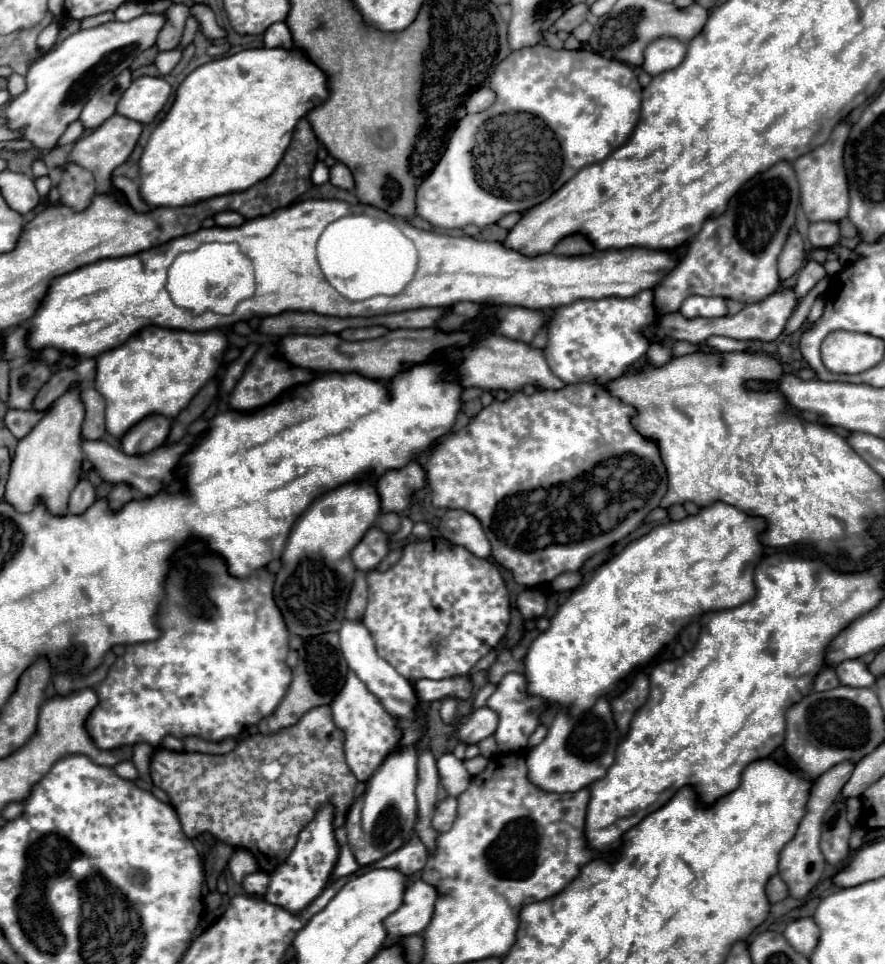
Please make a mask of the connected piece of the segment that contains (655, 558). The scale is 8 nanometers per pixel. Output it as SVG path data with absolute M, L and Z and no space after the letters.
M713 503L711 507L703 507L697 515L665 523L651 529L641 539L631 541L619 555L603 563L589 583L573 591L551 617L549 629L529 645L523 659L529 695L543 699L547 705L559 705L575 717L591 709L595 699L613 691L637 665L655 659L687 626L691 617L747 603L747 599L755 595L751 579L753 567L763 559L763 545L759 543L759 531L763 531L763 527L765 523L759 517L749 517L727 503Z

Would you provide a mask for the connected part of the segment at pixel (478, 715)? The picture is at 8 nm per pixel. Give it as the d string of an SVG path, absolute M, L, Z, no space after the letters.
M479 707L479 709L475 709L469 715L469 719L463 725L459 725L451 733L451 737L455 737L459 743L475 745L481 739L493 735L495 727L497 727L497 715L495 715L495 711L491 711L487 707Z

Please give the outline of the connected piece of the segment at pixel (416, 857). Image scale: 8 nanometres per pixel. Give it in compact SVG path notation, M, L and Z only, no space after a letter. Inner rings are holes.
M413 835L399 851L391 853L387 859L377 861L373 867L375 869L395 869L411 877L413 873L425 867L425 845L417 835Z

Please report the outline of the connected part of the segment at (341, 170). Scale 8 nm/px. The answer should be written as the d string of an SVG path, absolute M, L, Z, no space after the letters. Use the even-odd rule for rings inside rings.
M335 163L331 167L331 183L341 187L341 189L349 189L351 191L353 189L353 175L351 175L349 167L343 165L343 163Z

